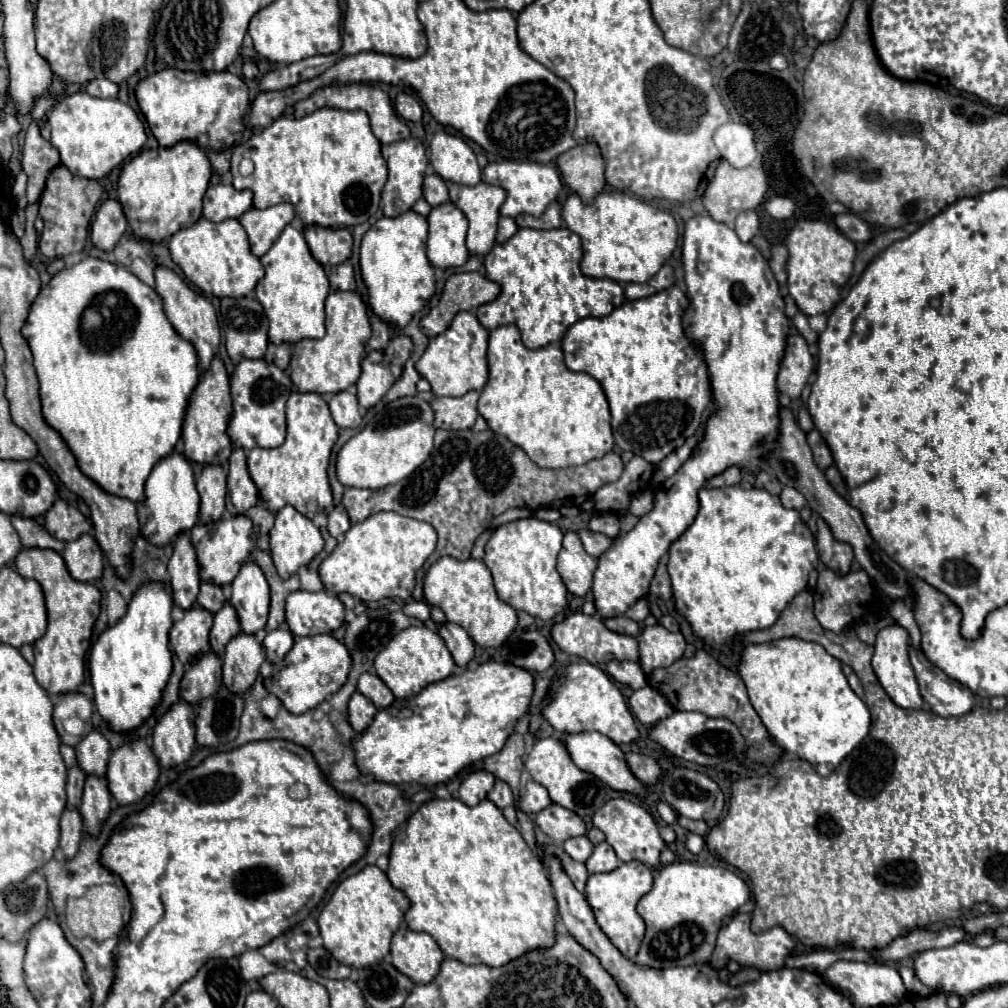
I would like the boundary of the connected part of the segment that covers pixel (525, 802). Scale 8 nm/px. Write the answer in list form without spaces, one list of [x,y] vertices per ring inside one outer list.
[[[528,781],[520,797],[520,809],[524,813],[538,813],[548,805],[552,805],[552,799],[548,797],[548,789],[544,789],[544,785],[536,781]]]

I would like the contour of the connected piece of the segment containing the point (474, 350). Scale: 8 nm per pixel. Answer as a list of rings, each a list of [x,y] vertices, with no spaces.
[[[458,313],[450,327],[434,337],[420,361],[416,363],[418,373],[432,385],[436,397],[460,397],[472,389],[482,391],[488,383],[488,331],[480,325],[474,313]]]

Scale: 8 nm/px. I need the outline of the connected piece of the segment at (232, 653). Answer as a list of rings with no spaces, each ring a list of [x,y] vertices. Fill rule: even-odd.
[[[240,633],[226,645],[224,685],[236,695],[246,695],[252,689],[264,661],[266,655],[256,637]]]

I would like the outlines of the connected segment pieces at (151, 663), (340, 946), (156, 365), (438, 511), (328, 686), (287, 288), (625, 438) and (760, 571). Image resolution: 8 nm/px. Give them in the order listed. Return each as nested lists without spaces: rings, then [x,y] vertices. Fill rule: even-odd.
[[[148,583],[142,585],[130,605],[126,615],[112,627],[108,627],[92,647],[90,653],[90,677],[94,687],[94,705],[100,717],[108,723],[108,727],[116,733],[126,733],[138,729],[162,701],[162,693],[172,673],[172,653],[168,647],[168,631],[172,627],[172,595],[166,591],[164,583]]]
[[[368,865],[360,873],[346,877],[324,905],[318,917],[324,947],[336,961],[348,967],[372,967],[390,953],[392,935],[398,931],[408,909],[408,897],[392,887],[386,873],[382,873],[376,865]]]
[[[86,257],[80,263],[56,273],[50,279],[50,283],[38,293],[36,301],[32,303],[30,315],[22,327],[22,335],[26,337],[26,341],[32,349],[32,355],[34,355],[34,367],[36,367],[38,381],[40,381],[40,403],[42,403],[44,421],[48,423],[48,427],[52,427],[54,431],[58,431],[62,435],[64,443],[76,457],[80,471],[86,477],[90,477],[98,487],[102,487],[104,491],[108,491],[116,497],[128,499],[128,493],[144,493],[144,481],[148,479],[152,465],[156,465],[156,461],[168,457],[168,453],[174,451],[178,439],[182,437],[184,413],[188,409],[190,395],[196,389],[198,377],[200,377],[196,351],[192,349],[190,341],[176,337],[176,331],[172,329],[170,321],[164,317],[160,297],[146,283],[142,283],[136,275],[132,275],[126,267],[114,265],[108,261],[100,261],[94,257]]]
[[[438,429],[434,437],[434,451],[408,479],[396,485],[388,485],[380,491],[348,487],[344,491],[342,505],[346,507],[352,523],[360,523],[380,511],[394,511],[418,521],[426,521],[436,529],[436,551],[424,563],[424,573],[416,575],[416,587],[412,593],[416,601],[424,601],[424,575],[430,565],[440,557],[466,561],[476,537],[488,529],[488,523],[494,515],[500,515],[514,507],[580,507],[600,485],[616,481],[622,469],[622,459],[614,451],[578,467],[540,469],[518,445],[514,445],[504,435],[494,433],[492,429],[486,429],[482,433],[474,433],[472,429],[460,433]]]
[[[332,635],[298,637],[284,661],[274,667],[278,669],[272,673],[270,679],[264,681],[266,689],[276,695],[290,713],[304,713],[308,709],[314,709],[346,683],[352,671],[352,657],[346,645]]]
[[[288,225],[260,261],[266,275],[256,287],[256,299],[262,303],[270,321],[270,341],[276,345],[294,345],[302,339],[324,337],[324,301],[330,293],[330,283],[324,267],[312,257],[304,233]]]
[[[674,285],[656,295],[626,301],[606,317],[586,317],[576,321],[562,339],[568,369],[592,375],[606,391],[616,445],[654,465],[674,449],[682,447],[682,443],[698,431],[702,425],[702,411],[712,403],[708,371],[702,355],[692,347],[682,329],[680,299],[686,299],[686,295]]]
[[[700,489],[700,511],[694,523],[670,545],[668,573],[672,579],[674,605],[690,623],[692,633],[722,655],[732,653],[736,635],[768,629],[776,623],[784,607],[808,585],[808,573],[818,565],[814,537],[798,511],[786,509],[780,497],[764,489]]]

